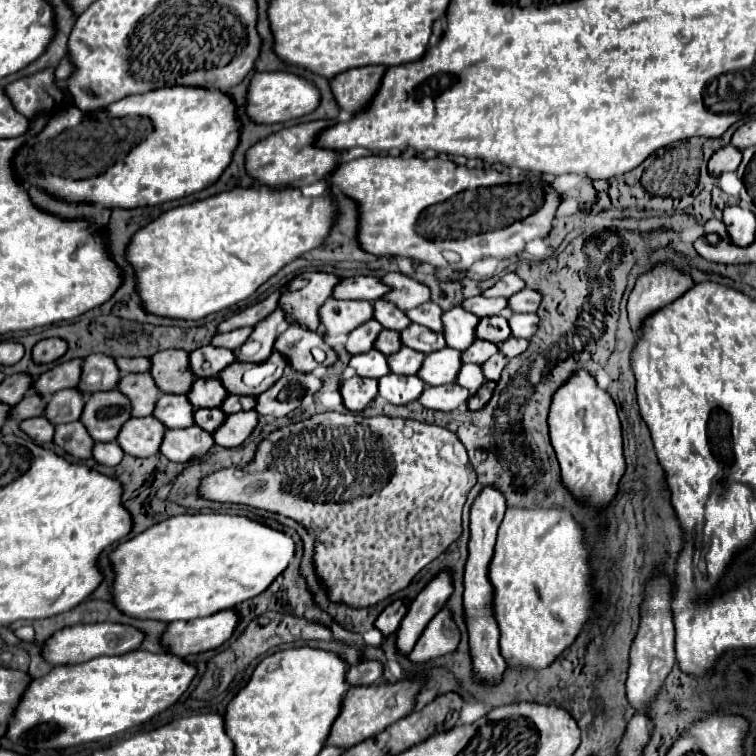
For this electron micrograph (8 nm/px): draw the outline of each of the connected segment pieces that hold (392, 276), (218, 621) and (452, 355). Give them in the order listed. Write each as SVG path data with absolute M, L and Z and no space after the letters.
M401 272L385 274L383 282L393 286L391 294L387 294L387 300L395 302L401 310L411 310L411 308L421 306L421 304L431 300L431 290L425 284L409 278Z
M221 610L217 614L189 620L189 622L171 622L167 632L163 634L163 642L169 646L171 654L179 654L181 658L185 658L189 654L199 654L199 652L219 648L235 634L237 626L239 626L239 612L237 610Z
M449 346L439 352L431 352L425 356L423 370L419 370L417 376L423 378L423 382L427 382L427 386L453 384L463 366L461 354L463 354L461 350L455 350Z

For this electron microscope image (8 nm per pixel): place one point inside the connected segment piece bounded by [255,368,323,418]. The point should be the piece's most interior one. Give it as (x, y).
(286, 395)

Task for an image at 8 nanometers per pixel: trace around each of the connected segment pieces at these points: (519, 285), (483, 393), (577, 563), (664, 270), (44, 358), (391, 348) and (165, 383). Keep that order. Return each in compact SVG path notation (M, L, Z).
M509 272L493 288L485 290L483 294L485 296L505 296L505 298L509 298L509 296L513 296L515 292L519 292L523 288L525 288L525 282L519 276L515 276L515 272Z
M491 380L485 382L485 384L479 388L479 392L477 392L475 396L471 396L471 402L467 402L469 408L471 408L471 410L481 410L481 408L491 400L495 386L497 386L497 382L491 382Z
M507 508L499 526L495 556L489 578L495 586L495 618L501 630L501 654L515 668L545 668L549 666L579 634L585 620L591 616L595 592L589 586L589 548L583 544L581 528L567 510L519 510Z
M657 266L651 272L643 274L637 280L627 302L627 312L633 332L639 334L643 322L651 314L681 298L691 286L693 286L691 276L671 266Z
M45 338L33 346L33 360L39 364L59 360L67 352L67 342L63 338Z
M383 330L383 334L379 334L377 342L375 342L375 348L383 354L395 354L401 350L401 334L395 332L395 330Z
M161 350L151 358L151 374L161 392L187 394L195 382L195 374L189 364L189 352L185 350Z

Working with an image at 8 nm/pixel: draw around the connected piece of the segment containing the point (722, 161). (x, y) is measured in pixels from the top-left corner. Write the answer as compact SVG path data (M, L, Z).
M725 146L723 150L715 152L709 160L709 174L711 176L721 176L723 172L735 172L737 166L741 164L741 152L735 150L735 146Z

